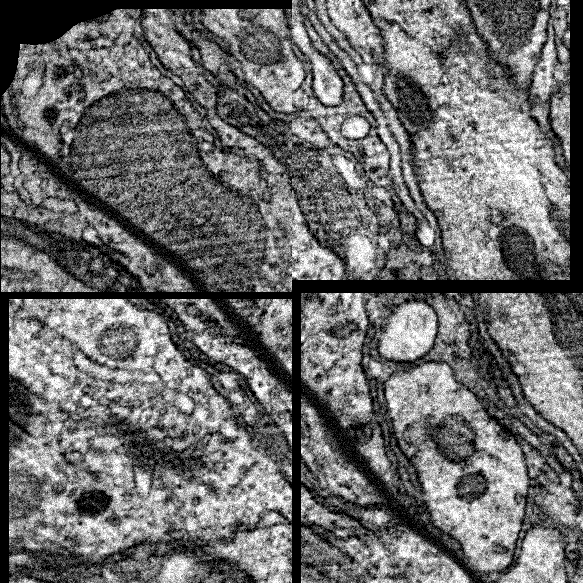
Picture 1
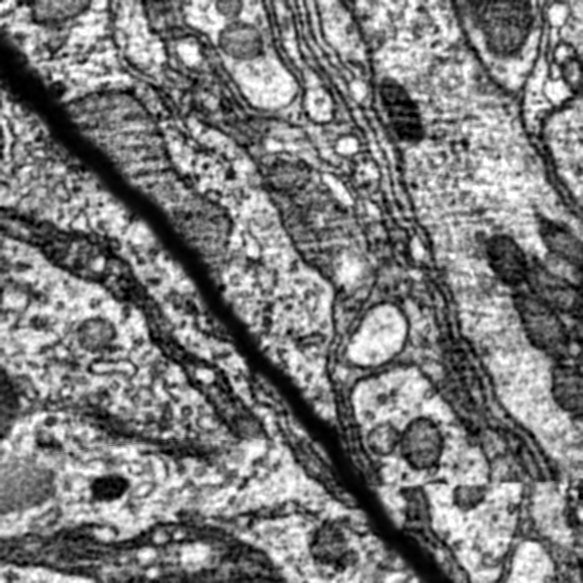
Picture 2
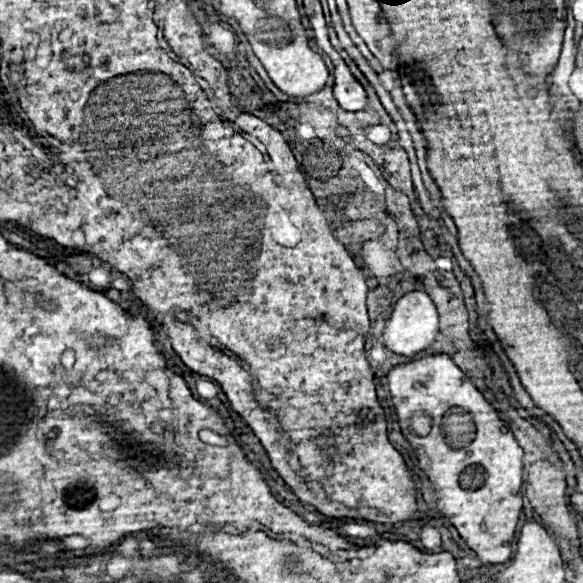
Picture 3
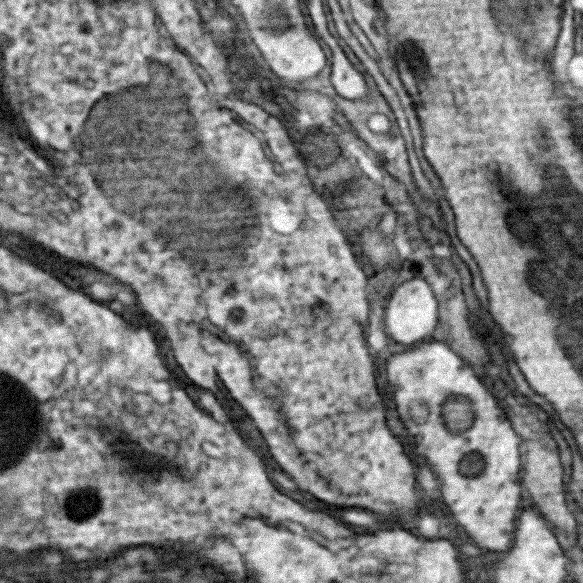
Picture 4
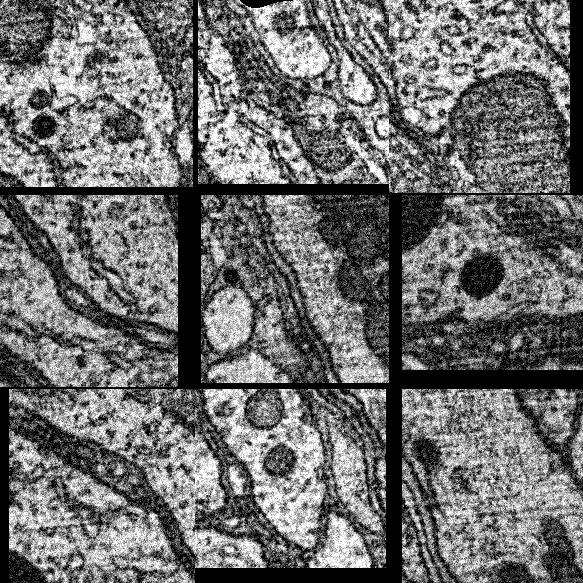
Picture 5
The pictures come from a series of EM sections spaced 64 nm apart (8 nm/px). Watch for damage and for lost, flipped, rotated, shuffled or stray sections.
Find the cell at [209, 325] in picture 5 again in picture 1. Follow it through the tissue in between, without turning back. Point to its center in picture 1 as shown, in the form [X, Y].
[410, 333]

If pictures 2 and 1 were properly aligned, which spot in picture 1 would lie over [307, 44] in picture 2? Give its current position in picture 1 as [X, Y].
[316, 29]

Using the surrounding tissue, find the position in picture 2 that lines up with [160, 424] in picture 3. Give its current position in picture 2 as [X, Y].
[157, 412]

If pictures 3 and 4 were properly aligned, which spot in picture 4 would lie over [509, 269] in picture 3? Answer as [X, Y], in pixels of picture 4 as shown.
[507, 257]

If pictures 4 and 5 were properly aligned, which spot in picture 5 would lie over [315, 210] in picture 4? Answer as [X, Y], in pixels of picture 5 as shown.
[121, 20]

